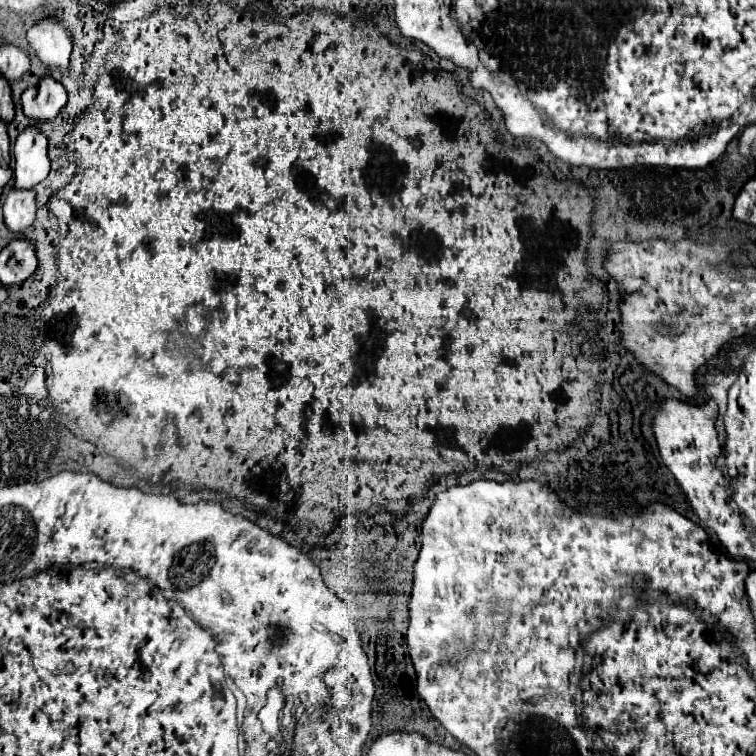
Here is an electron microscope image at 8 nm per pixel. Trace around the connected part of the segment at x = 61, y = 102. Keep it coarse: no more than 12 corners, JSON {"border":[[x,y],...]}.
{"border":[[52,77],[22,93],[24,115],[52,121],[66,89]]}

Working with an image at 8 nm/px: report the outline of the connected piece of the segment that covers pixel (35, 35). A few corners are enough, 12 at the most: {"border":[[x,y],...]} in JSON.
{"border":[[44,19],[26,35],[48,67],[70,63],[72,41],[58,21]]}

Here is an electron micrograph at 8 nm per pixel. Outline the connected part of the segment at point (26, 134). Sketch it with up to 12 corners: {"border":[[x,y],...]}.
{"border":[[26,129],[14,143],[14,189],[50,173],[48,141]]}

